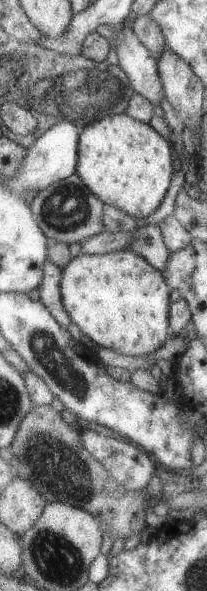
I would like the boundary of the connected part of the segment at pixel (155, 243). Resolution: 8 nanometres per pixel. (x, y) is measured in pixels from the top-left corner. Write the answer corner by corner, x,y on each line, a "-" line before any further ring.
147,225
140,228
139,234
130,249
145,256
146,260
149,260
162,272
166,268
170,253
172,253
165,243
160,225

